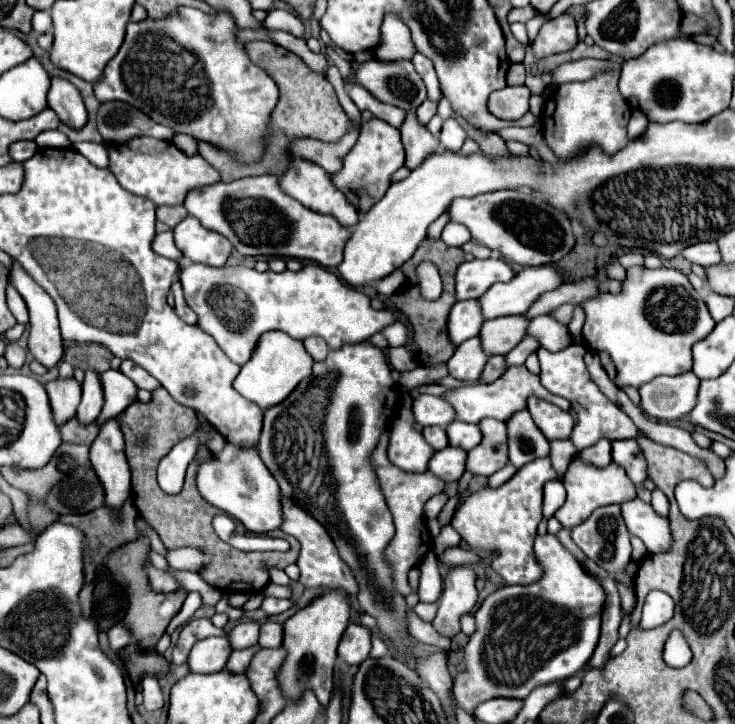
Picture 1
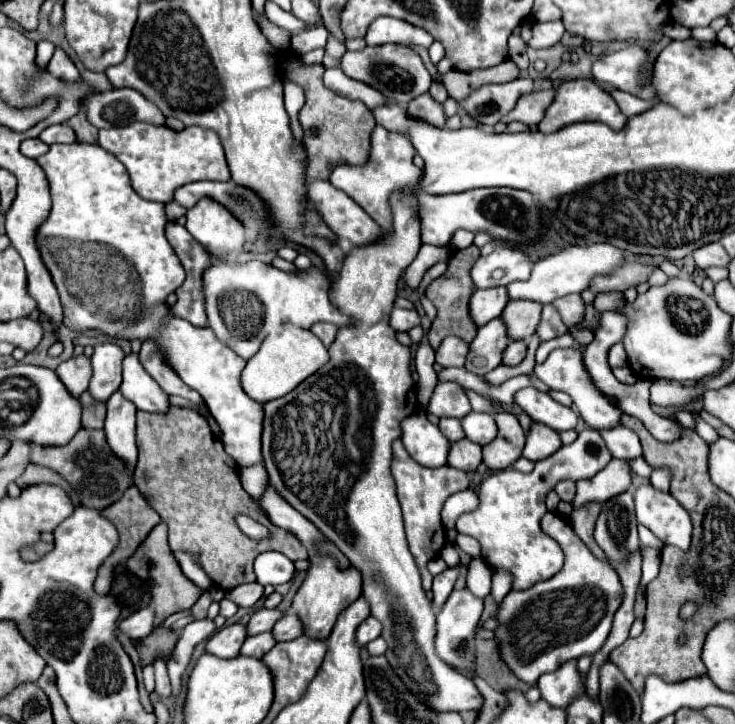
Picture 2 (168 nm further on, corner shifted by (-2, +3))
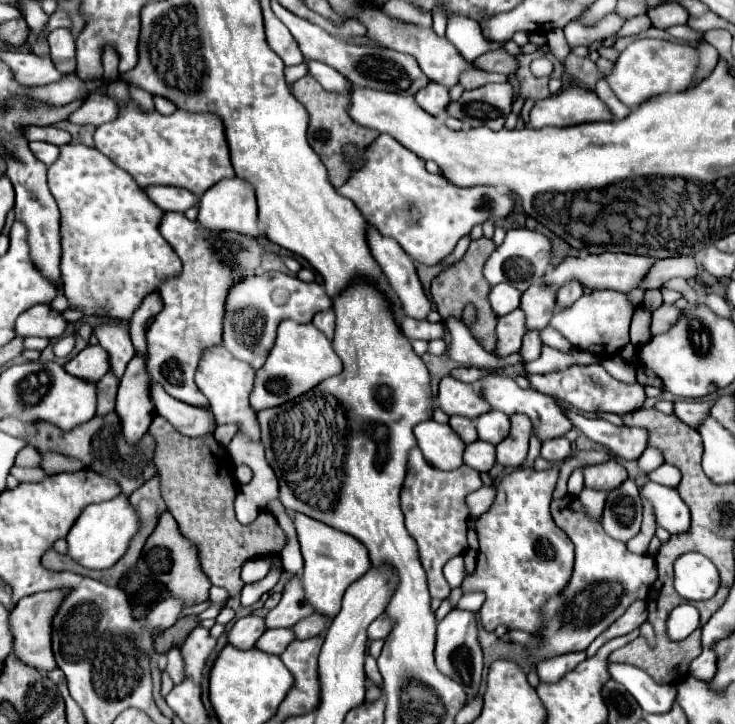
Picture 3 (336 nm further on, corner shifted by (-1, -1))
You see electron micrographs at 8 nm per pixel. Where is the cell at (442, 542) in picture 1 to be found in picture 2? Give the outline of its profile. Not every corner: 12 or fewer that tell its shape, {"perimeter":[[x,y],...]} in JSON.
{"perimeter":[[456,534],[454,544],[470,554],[480,556],[480,544],[472,536]]}

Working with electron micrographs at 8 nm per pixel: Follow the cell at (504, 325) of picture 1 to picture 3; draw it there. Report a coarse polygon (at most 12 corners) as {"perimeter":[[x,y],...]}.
{"perimeter":[[533,284],[521,308],[529,330],[543,330],[555,314],[555,290]]}

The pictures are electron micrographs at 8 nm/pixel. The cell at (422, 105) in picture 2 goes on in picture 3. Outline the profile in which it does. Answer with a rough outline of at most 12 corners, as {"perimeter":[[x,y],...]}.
{"perimeter":[[429,82],[415,94],[419,106],[433,116],[443,116],[449,90]]}

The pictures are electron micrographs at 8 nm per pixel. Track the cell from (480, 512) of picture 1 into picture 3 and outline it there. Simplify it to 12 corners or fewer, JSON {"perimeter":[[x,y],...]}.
{"perimeter":[[521,468],[477,522],[463,594],[537,634],[575,546],[549,514],[559,468]]}

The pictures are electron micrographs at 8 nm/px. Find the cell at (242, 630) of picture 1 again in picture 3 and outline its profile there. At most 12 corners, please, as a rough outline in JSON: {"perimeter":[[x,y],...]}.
{"perimeter":[[291,576],[267,628],[291,628],[315,608],[305,600],[301,578]]}

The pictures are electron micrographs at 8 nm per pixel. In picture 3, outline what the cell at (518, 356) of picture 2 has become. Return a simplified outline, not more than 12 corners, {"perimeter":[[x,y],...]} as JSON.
{"perimeter":[[527,330],[519,354],[523,362],[541,356],[539,330]]}

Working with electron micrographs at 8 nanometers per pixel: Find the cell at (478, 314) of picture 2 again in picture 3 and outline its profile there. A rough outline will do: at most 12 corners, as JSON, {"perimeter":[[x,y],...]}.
{"perimeter":[[511,284],[491,288],[489,302],[499,316],[519,308],[521,292]]}

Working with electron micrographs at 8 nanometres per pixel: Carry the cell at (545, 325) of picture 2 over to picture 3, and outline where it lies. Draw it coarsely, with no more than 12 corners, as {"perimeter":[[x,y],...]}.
{"perimeter":[[579,280],[557,290],[557,308],[573,304],[583,294]]}

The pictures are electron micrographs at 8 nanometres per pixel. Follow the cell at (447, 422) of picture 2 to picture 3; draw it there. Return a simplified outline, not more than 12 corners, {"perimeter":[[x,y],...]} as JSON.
{"perimeter":[[451,416],[449,426],[465,438],[467,444],[477,440],[473,420]]}

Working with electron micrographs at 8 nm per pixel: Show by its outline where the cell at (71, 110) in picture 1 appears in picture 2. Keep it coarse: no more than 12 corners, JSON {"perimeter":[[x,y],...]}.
{"perimeter":[[60,48],[48,72],[62,82],[78,82],[78,68]]}

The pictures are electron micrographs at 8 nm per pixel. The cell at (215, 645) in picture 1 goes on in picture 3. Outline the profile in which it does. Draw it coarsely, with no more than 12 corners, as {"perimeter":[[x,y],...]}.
{"perimeter":[[245,616],[229,630],[229,644],[255,646],[265,630],[261,616]]}

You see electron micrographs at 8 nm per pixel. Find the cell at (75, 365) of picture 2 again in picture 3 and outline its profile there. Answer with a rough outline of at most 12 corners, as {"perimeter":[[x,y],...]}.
{"perimeter":[[85,346],[65,364],[73,376],[99,382],[109,372],[109,354]]}

